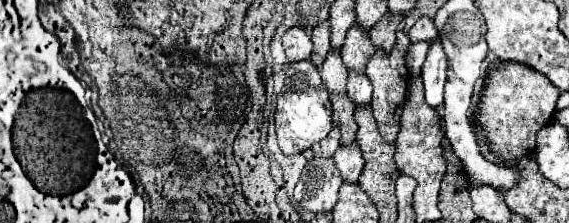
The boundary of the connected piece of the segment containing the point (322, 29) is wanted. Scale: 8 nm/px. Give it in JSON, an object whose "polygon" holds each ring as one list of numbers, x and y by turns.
{"polygon":[[323,21,323,23,319,23,319,25,313,29,313,35,311,35,311,39,313,39,311,61,313,61,315,65,321,65,323,59,325,59,325,55,327,55,327,51,331,49,331,45,329,45,329,33,331,33,329,21]]}

